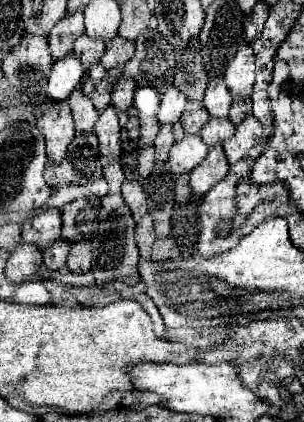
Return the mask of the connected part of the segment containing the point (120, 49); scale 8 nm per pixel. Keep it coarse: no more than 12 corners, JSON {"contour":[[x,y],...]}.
{"contour":[[117,34],[107,40],[101,58],[105,68],[125,64],[135,44]]}

